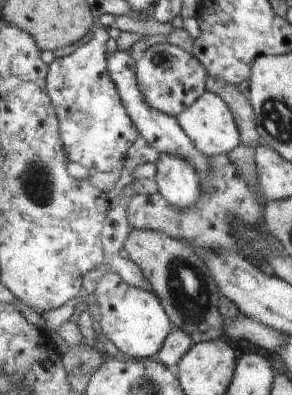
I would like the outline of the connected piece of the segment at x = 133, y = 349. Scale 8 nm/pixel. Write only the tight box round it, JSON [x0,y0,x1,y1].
[96,269,174,359]

